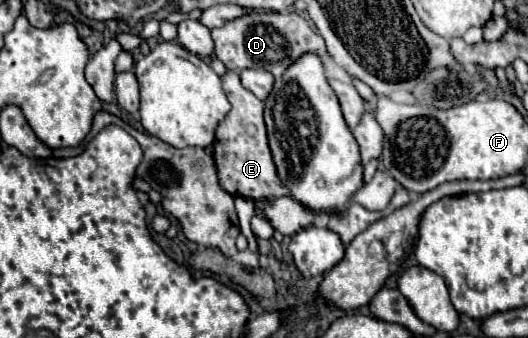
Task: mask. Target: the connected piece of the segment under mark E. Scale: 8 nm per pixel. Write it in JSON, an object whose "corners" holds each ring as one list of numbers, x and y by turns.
{"corners":[[227,71,221,81,231,103,231,111,219,123,213,141,213,159,221,187,231,195,241,195,247,199,285,195,285,187,281,187,281,181,277,179,277,171,273,167,273,157,269,155,267,131,263,123,263,101,259,101,241,85,237,71]]}

